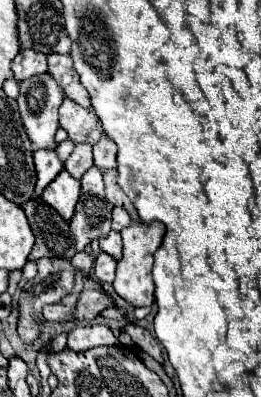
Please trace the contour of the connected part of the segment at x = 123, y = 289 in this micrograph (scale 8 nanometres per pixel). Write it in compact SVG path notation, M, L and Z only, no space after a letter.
M131 222L131 226L121 230L123 236L123 258L117 264L117 278L113 282L115 292L131 306L151 306L155 302L155 282L151 276L153 270L153 254L161 248L165 238L165 224L161 222Z

